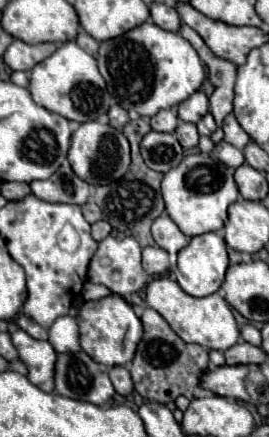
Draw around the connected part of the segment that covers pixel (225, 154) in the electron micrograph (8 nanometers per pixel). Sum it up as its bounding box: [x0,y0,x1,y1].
[213,141,245,169]

